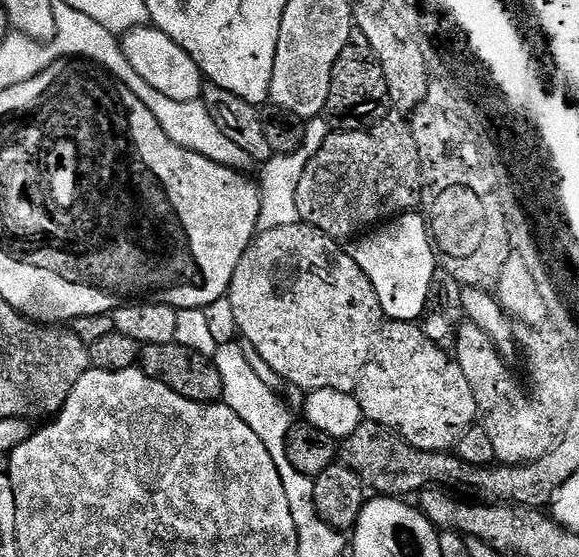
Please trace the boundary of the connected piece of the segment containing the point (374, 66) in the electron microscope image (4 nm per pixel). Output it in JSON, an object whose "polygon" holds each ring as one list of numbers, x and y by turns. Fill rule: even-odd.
{"polygon":[[355,31,349,37,347,47,343,47,339,59,335,59,333,64,331,91,327,95,324,116,334,130,359,131,381,124,390,113,391,104,383,67,377,61,367,36]]}

